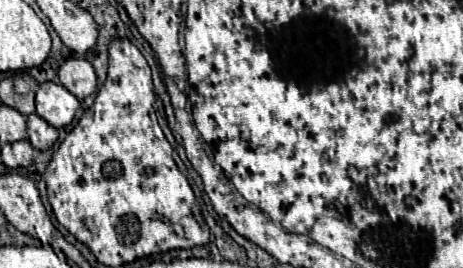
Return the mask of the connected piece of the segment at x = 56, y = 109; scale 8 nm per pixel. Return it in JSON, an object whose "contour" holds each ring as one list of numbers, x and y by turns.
{"contour":[[42,83,36,91,36,115,48,121,52,127,60,129,70,125,80,101,60,83]]}

